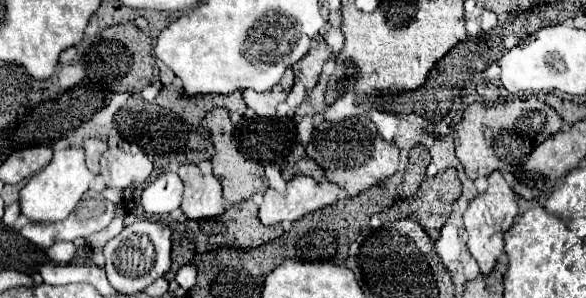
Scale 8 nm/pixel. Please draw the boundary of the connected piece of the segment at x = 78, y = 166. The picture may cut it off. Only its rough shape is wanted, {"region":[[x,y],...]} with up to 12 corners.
{"region":[[83,149],[55,151],[19,191],[21,215],[57,223],[95,175]]}

